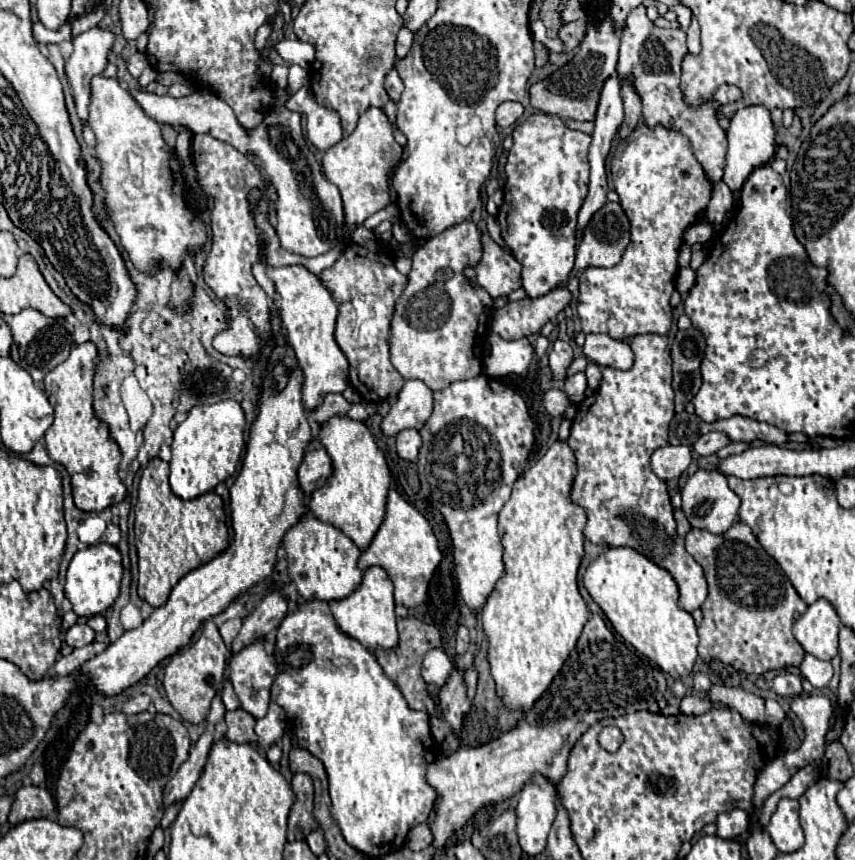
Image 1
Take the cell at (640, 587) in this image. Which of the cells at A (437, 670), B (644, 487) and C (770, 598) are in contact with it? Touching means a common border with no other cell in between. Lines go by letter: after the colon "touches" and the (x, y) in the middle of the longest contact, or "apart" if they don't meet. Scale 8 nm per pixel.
A: apart
B: touches (659, 566)
C: touches (698, 642)

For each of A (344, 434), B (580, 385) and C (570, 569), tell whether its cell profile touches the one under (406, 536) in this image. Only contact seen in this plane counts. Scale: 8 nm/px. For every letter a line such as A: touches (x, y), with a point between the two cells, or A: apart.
A: touches (380, 522)
B: apart
C: apart

